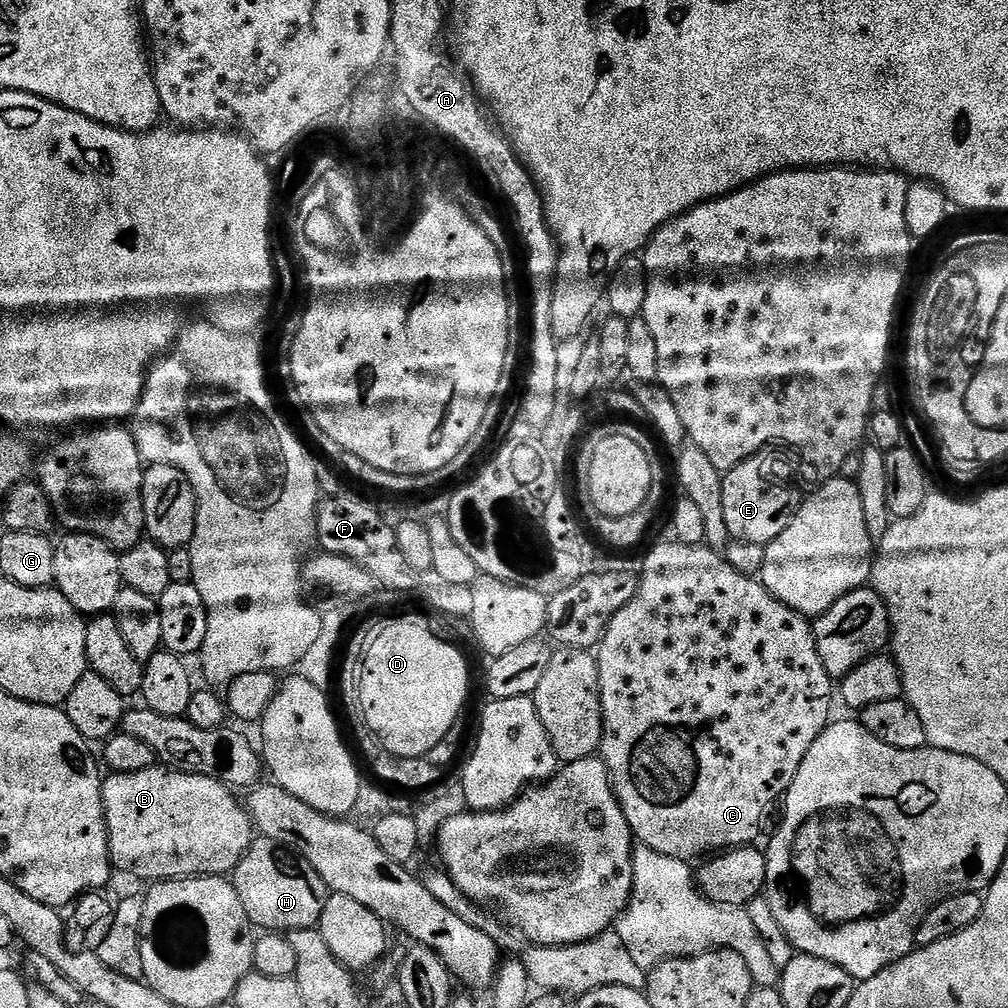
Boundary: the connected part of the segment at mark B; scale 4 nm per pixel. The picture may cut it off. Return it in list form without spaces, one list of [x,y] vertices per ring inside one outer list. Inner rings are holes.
[[[157,766],[138,770],[138,774],[118,774],[117,772],[105,775],[100,789],[104,799],[104,821],[108,827],[108,857],[112,859],[112,867],[117,873],[125,872],[128,876],[137,876],[147,882],[162,880],[178,880],[193,876],[222,876],[227,877],[236,871],[238,862],[248,852],[254,839],[254,825],[248,816],[248,809],[243,803],[236,801],[237,793],[229,785],[209,776],[194,776],[191,772],[178,772],[167,766]]]

